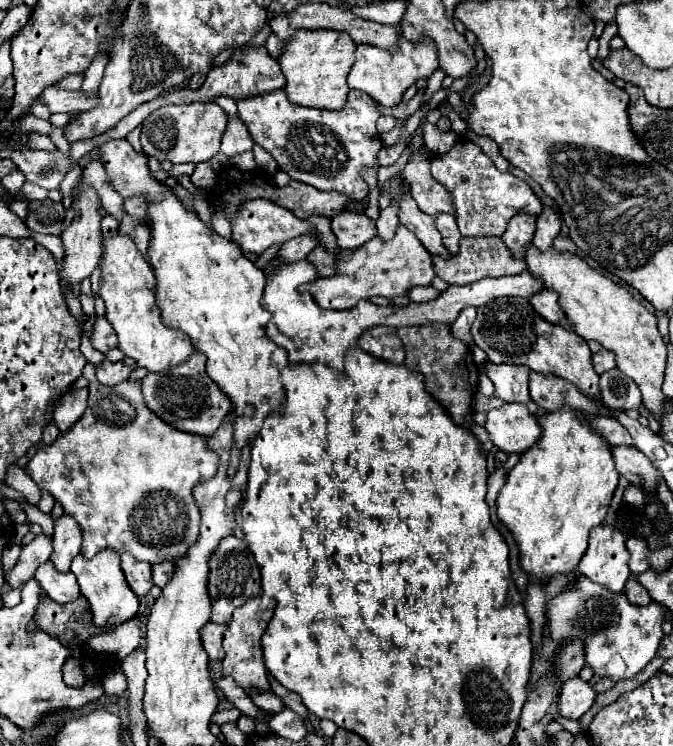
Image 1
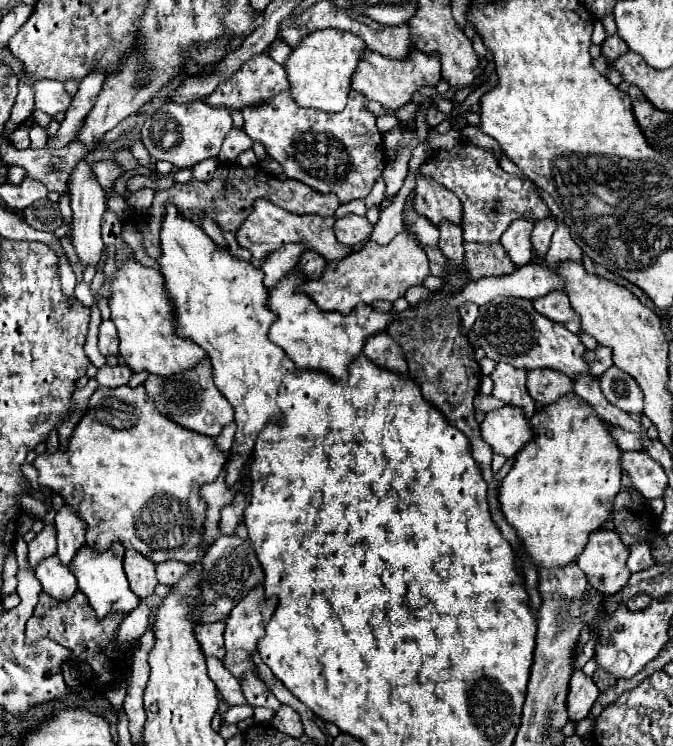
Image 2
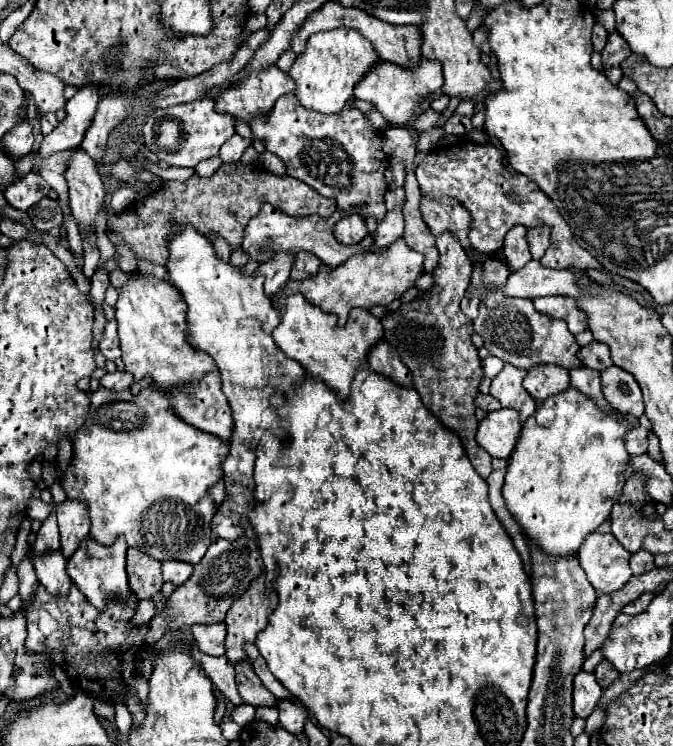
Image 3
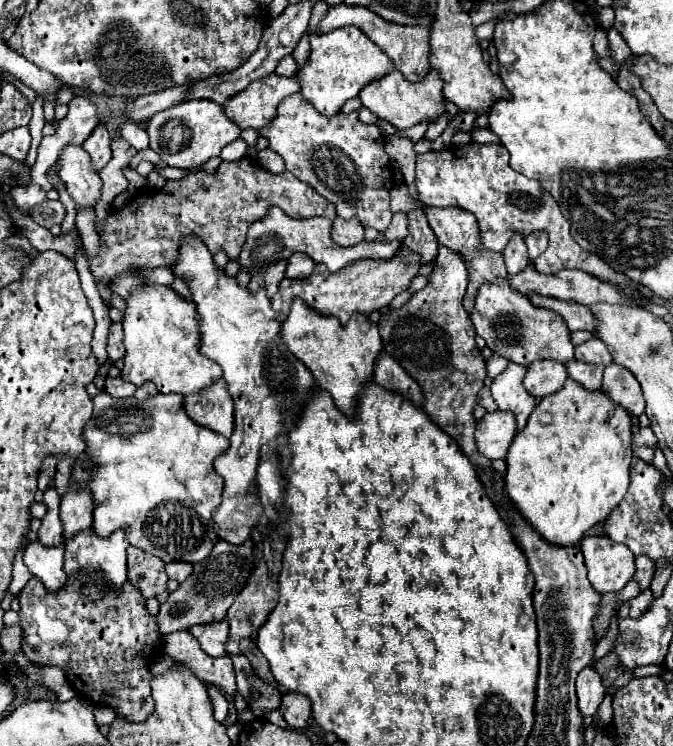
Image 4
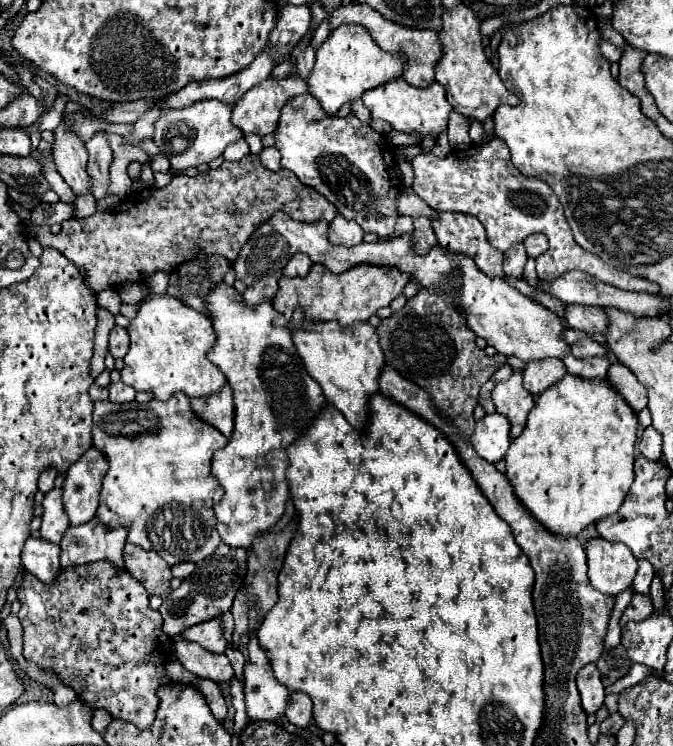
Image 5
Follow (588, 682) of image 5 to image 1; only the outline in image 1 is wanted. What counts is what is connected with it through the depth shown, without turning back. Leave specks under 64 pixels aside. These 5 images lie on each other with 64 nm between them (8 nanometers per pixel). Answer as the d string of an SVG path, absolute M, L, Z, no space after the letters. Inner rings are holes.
M574 676L564 682L558 708L564 718L578 720L584 712L590 710L594 700L596 700L596 690L588 682L584 682L580 676Z

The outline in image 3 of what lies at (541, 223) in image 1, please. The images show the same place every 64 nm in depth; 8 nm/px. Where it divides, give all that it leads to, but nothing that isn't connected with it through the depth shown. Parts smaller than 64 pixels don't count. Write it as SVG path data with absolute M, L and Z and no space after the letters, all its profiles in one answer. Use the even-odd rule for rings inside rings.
M540 226L528 232L528 244L530 244L530 252L534 260L540 260L546 252L546 248L550 246L550 228L548 226Z

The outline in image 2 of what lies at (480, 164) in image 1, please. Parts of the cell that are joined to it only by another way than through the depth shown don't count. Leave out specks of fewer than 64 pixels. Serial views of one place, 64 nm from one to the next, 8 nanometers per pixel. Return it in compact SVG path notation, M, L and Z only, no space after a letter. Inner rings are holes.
M458 142L450 150L434 152L420 166L420 174L424 178L430 178L430 180L438 182L440 186L452 190L460 198L460 202L464 206L462 230L464 230L466 242L496 244L496 242L500 242L500 236L506 232L506 228L514 220L526 218L526 220L536 222L536 220L544 220L546 216L552 216L532 180L504 172L498 166L494 152L480 148L476 144Z

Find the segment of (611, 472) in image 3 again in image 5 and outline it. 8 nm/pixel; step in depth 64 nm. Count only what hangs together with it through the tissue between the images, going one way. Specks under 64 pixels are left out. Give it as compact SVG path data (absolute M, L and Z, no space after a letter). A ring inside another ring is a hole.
M566 374L552 388L542 392L536 406L528 414L524 432L510 444L506 452L506 476L514 484L520 502L540 520L550 532L560 536L576 536L588 524L614 514L634 482L634 446L638 432L638 416L628 402L602 378L586 380Z

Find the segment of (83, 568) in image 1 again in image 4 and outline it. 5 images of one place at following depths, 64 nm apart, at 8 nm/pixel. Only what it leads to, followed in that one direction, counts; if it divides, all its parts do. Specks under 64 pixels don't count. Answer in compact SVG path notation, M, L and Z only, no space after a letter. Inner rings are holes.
M86 528L86 530L78 532L76 536L72 536L70 540L64 542L64 550L66 550L64 572L68 576L72 576L82 568L96 570L106 578L106 582L110 582L110 586L120 588L126 582L126 548L128 548L128 540L124 536L124 530L116 530L116 532L112 532L112 536L100 538L94 532L94 528Z

